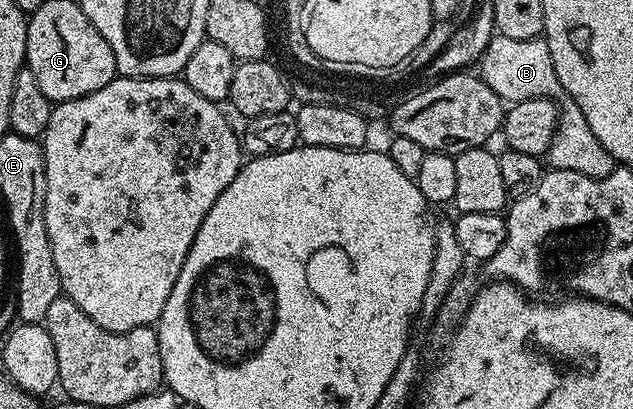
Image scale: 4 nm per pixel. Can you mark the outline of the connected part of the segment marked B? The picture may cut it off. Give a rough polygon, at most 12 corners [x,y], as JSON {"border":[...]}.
{"border":[[494,34],[479,75],[502,101],[557,101],[553,168],[591,178],[612,154],[563,90],[544,38]]}

